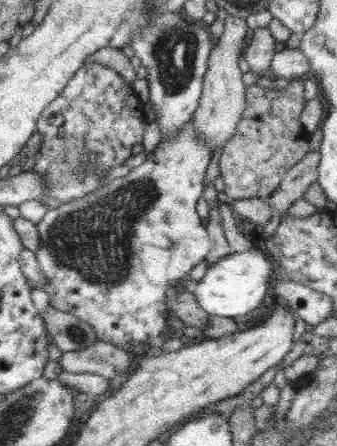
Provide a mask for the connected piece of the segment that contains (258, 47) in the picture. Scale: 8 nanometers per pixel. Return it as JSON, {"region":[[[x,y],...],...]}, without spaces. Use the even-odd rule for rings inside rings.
{"region":[[[269,27],[254,29],[250,46],[242,56],[250,65],[250,78],[258,78],[264,70],[271,70],[271,62],[275,54],[273,50],[277,41],[277,37],[275,37]]]}

